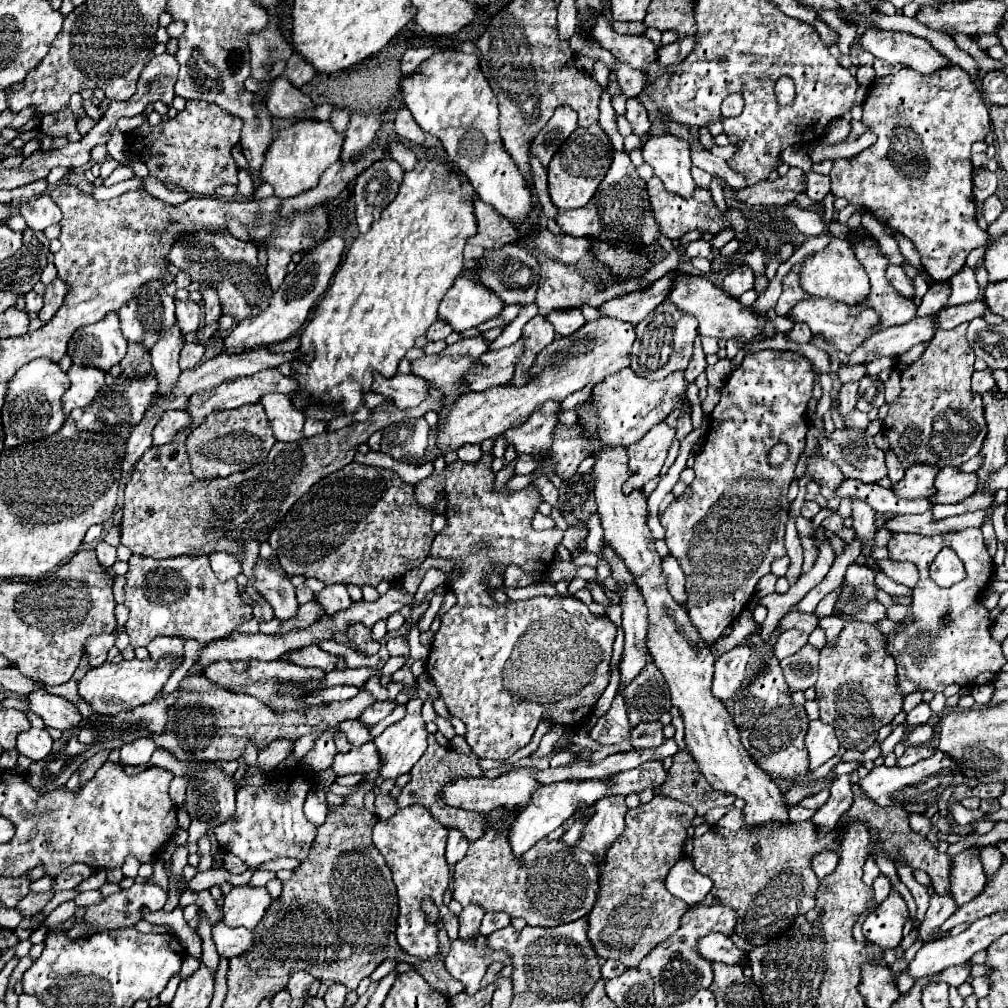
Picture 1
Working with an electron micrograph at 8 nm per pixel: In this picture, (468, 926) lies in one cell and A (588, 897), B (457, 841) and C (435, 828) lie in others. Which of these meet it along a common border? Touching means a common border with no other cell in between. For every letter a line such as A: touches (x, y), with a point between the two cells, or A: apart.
A: touches (477, 904)
B: apart
C: touches (458, 924)

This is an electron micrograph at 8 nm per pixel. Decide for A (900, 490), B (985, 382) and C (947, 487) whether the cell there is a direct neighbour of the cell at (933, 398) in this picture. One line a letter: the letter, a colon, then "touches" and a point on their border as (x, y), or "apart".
A: touches (924, 464)
B: touches (971, 385)
C: touches (949, 465)

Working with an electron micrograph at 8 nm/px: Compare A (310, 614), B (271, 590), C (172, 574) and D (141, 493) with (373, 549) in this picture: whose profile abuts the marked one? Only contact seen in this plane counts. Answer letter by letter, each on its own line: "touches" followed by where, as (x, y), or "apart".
A: apart
B: touches (282, 568)
C: apart
D: touches (304, 494)

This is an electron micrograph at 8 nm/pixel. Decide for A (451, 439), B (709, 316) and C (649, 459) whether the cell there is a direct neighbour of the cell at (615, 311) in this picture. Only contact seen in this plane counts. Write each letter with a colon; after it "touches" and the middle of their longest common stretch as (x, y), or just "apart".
A: touches (619, 319)
B: touches (672, 286)
C: apart

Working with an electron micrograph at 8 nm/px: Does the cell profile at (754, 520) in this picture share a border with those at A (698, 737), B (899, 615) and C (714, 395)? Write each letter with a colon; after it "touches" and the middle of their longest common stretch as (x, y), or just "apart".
A: touches (696, 627)
B: apart
C: touches (717, 403)

